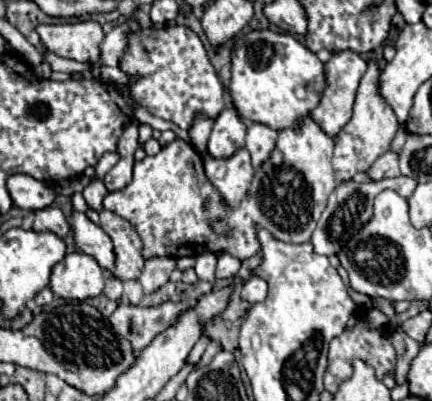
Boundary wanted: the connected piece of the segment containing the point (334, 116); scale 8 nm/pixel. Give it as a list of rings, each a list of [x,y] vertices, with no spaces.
[[[351,50],[345,52],[337,52],[331,56],[331,60],[325,64],[325,74],[327,74],[327,88],[323,92],[321,104],[311,112],[311,118],[329,134],[335,136],[349,120],[351,120],[351,110],[353,110],[353,102],[355,102],[355,92],[359,86],[361,76],[367,70],[367,62]]]

